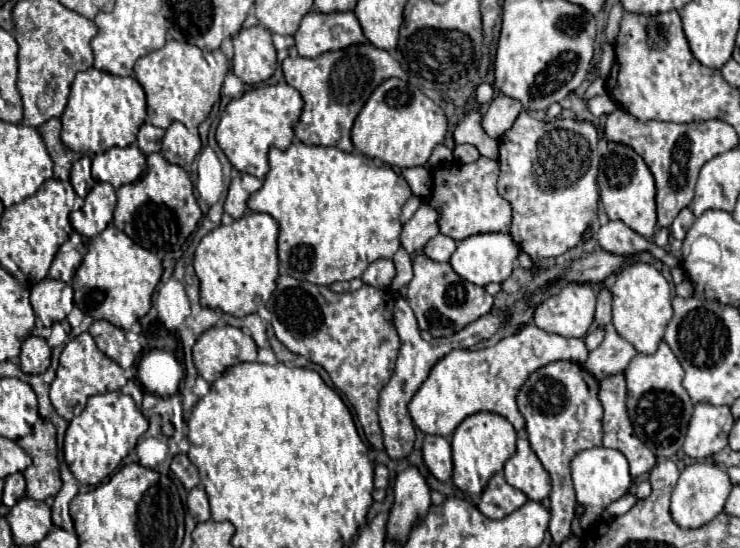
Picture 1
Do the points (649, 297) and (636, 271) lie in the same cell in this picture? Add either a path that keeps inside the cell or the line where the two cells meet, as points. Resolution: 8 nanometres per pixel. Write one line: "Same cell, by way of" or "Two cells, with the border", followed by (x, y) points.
Same cell, by way of (645, 284)

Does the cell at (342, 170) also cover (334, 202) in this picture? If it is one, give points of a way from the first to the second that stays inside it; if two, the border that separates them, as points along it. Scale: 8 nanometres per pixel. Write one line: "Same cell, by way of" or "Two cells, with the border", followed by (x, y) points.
Same cell, by way of (336, 184)

